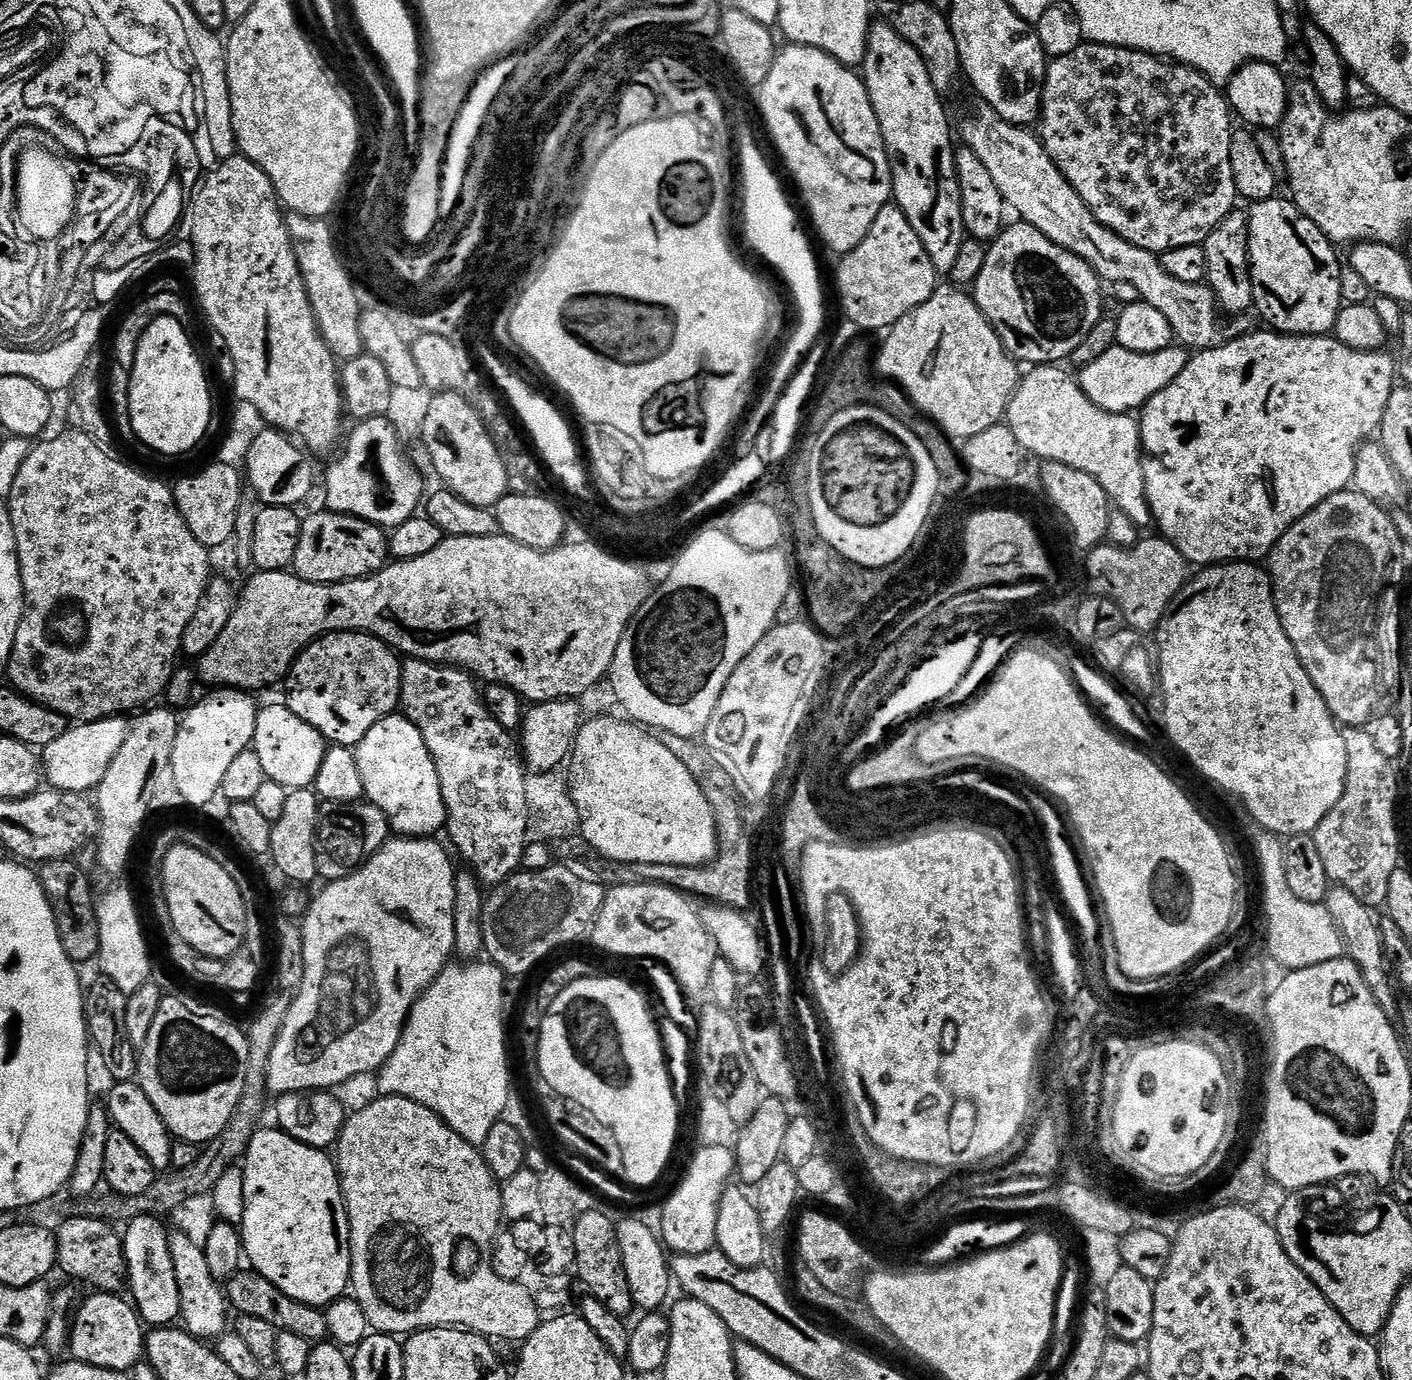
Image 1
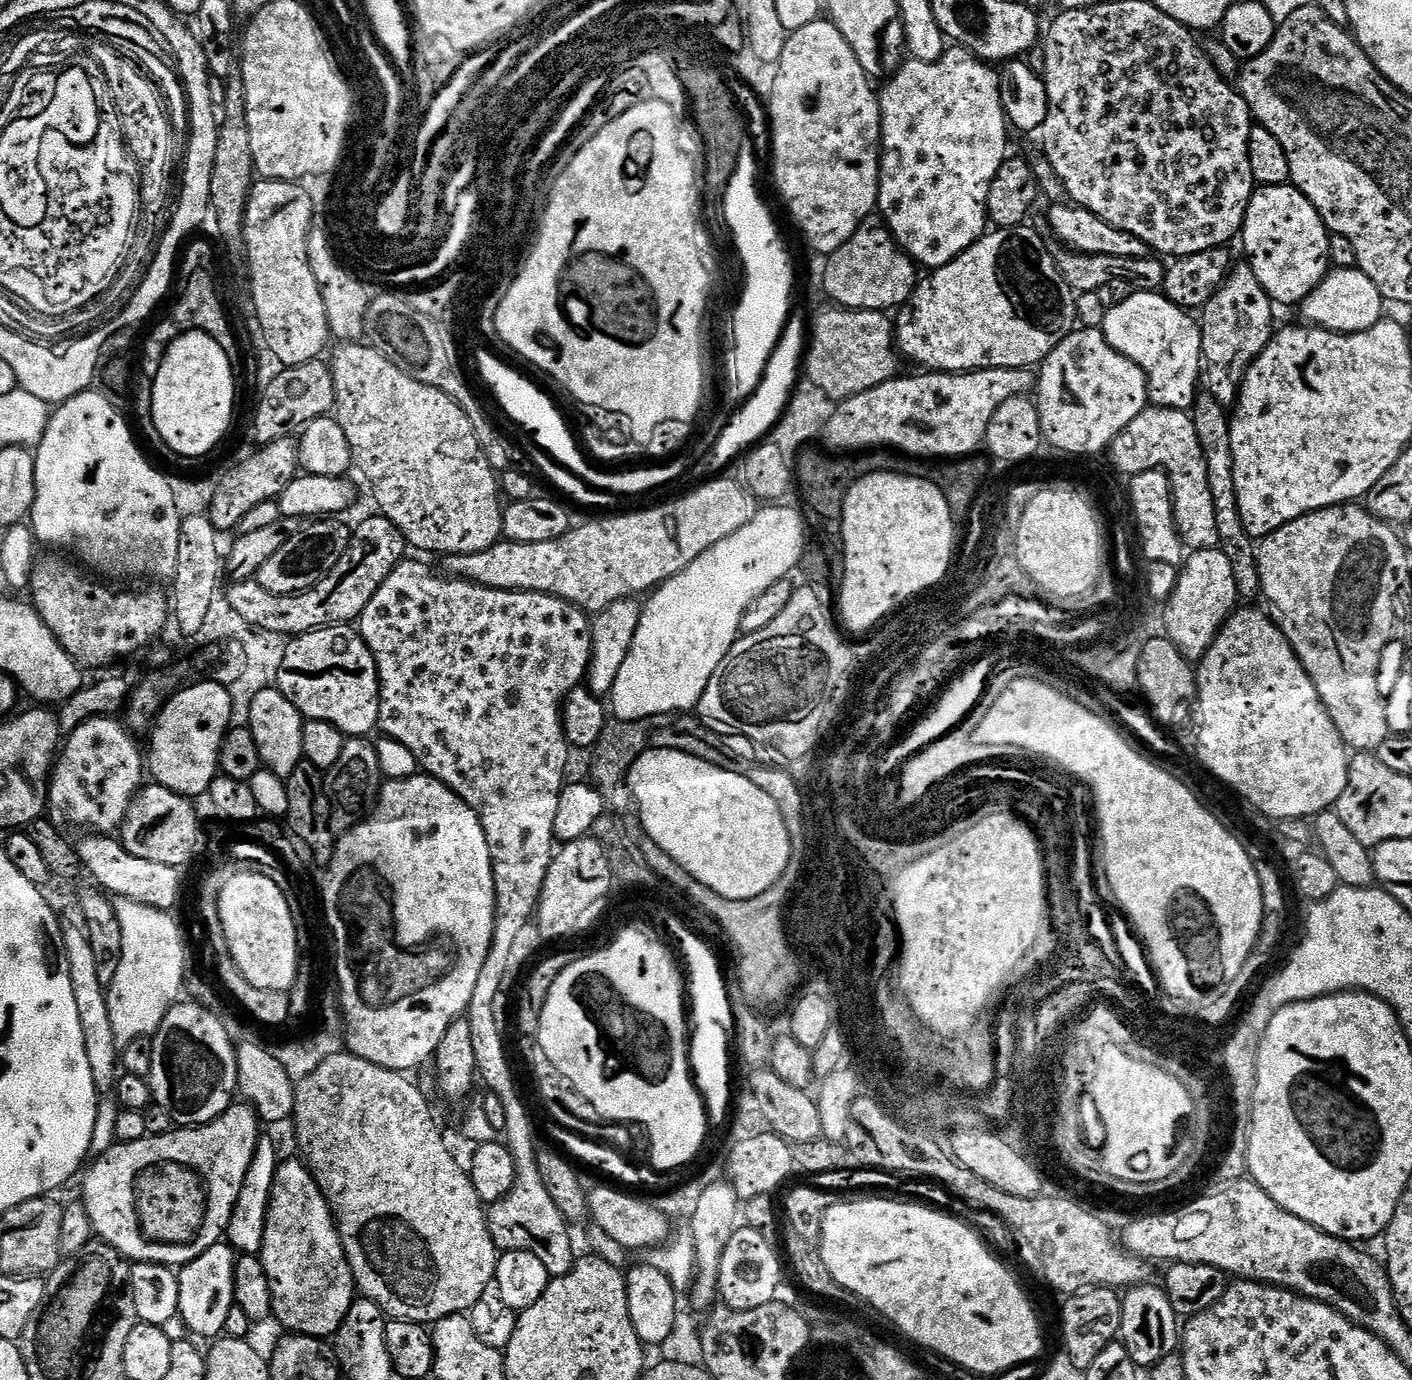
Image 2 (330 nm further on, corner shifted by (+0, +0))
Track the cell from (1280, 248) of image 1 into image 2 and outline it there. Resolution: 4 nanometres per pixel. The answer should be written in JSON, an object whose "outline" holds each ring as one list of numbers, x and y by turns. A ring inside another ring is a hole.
{"outline":[[1287,183,1260,186,1249,195,1244,209,1244,219,1240,222,1239,240,1241,246,1244,247,1244,256,1248,259,1245,260,1246,266,1252,271,1254,278,1258,278,1262,290,1268,295,1268,299,1272,301,1273,305,1293,304,1293,306,1299,306,1303,304,1305,298,1316,289,1326,275,1324,260,1326,264,1326,253,1329,251,1328,240,1330,241,1329,233,1312,205]]}

